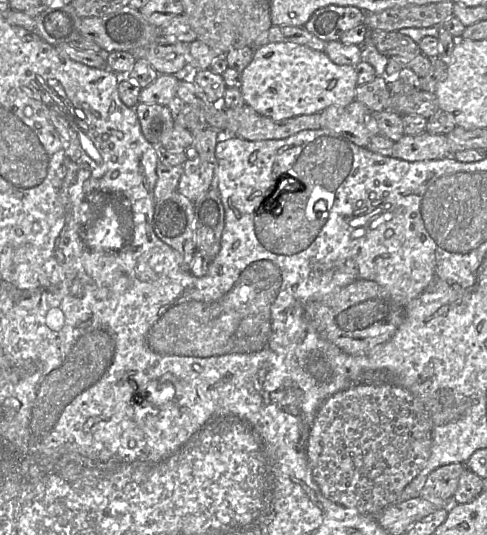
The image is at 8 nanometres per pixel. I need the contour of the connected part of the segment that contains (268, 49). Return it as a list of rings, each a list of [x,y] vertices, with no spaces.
[[[270,43],[256,48],[241,78],[245,104],[273,120],[320,113],[329,106],[346,106],[356,98],[355,66],[335,64],[325,52],[297,43]]]

